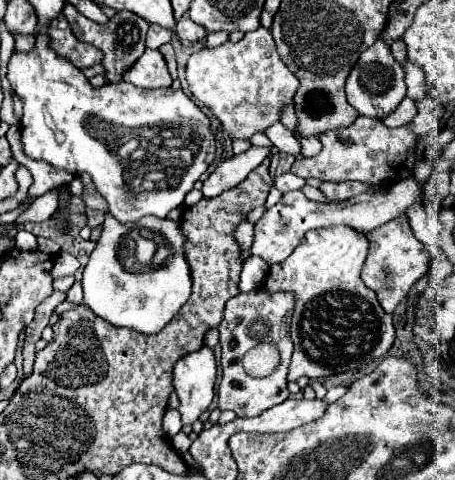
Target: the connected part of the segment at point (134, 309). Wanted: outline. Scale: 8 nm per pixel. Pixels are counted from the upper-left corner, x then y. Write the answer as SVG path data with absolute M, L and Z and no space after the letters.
M107 211L101 239L83 271L83 303L115 327L127 327L143 335L159 333L191 297L191 269L185 257L185 243L187 237L183 235L179 221L143 217L135 223L119 223Z

